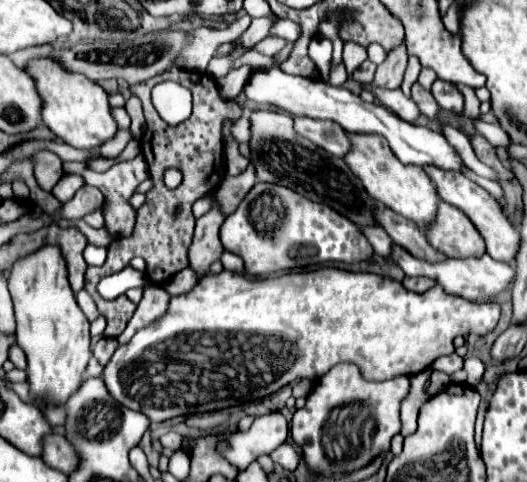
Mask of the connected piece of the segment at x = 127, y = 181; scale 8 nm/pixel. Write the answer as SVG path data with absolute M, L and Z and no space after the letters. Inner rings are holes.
M137 154L135 158L131 158L131 160L125 160L125 162L115 162L107 172L103 172L103 174L97 174L97 172L91 172L91 170L87 170L87 166L85 166L85 162L65 162L63 164L63 168L65 168L65 172L79 172L85 180L87 180L87 184L91 184L91 186L97 186L101 192L103 192L103 196L107 198L107 204L105 204L105 208L103 208L103 216L105 216L105 228L107 228L107 232L115 238L115 236L129 236L131 232L133 232L133 226L135 226L135 210L129 206L129 198L131 198L131 194L135 192L135 188L143 182L143 180L147 180L149 178L149 174L147 174L147 164L145 164L145 158L143 158L143 154Z

